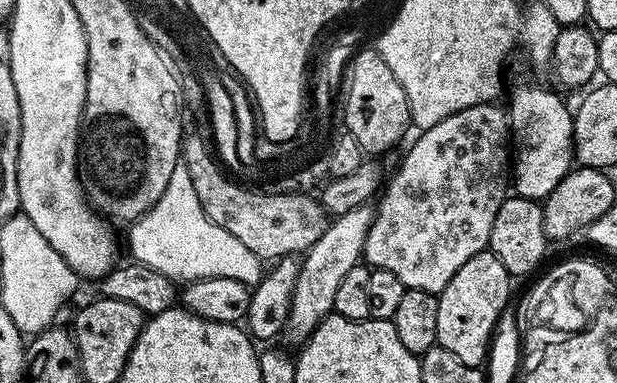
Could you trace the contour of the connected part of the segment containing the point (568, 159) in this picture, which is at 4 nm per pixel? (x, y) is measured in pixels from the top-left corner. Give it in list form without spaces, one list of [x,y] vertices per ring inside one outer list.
[[[513,56],[508,65],[506,83],[508,93],[510,89],[510,105],[508,104],[508,116],[510,118],[512,136],[512,155],[514,164],[512,167],[512,187],[519,197],[532,198],[544,201],[548,194],[555,189],[560,179],[567,176],[573,168],[574,146],[574,119],[570,107],[554,93],[534,82],[534,75],[530,68],[531,62],[525,57]]]

